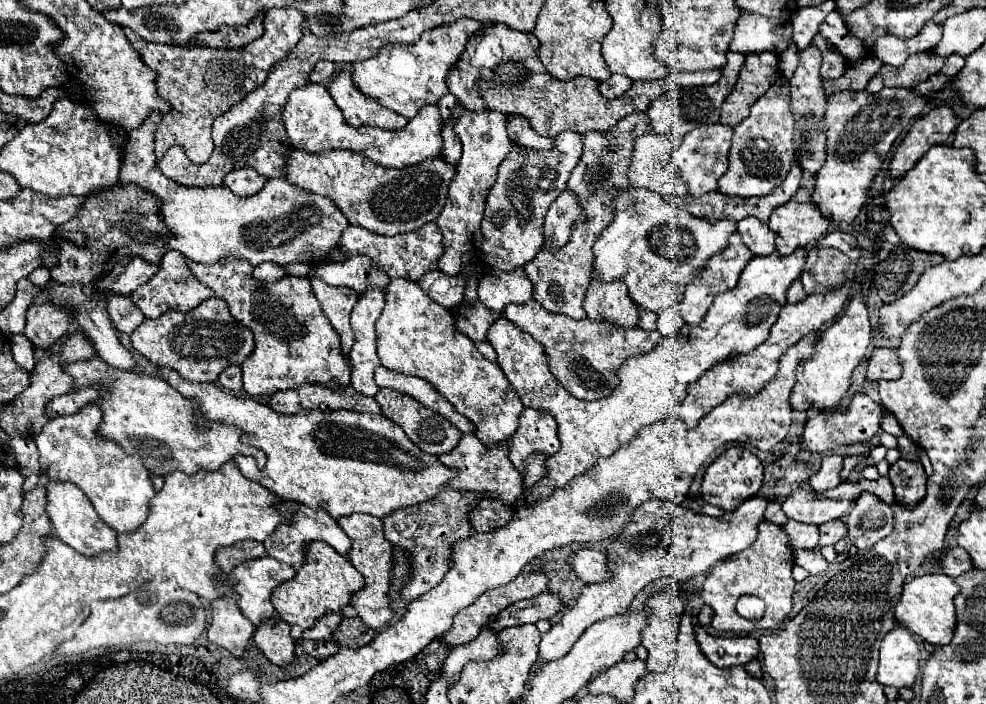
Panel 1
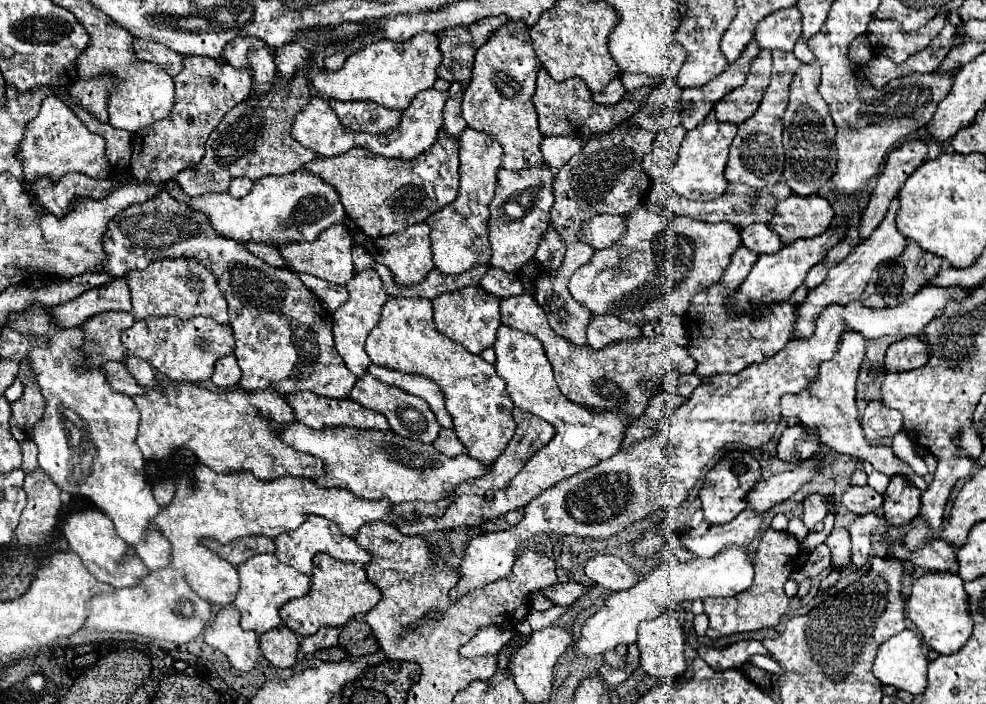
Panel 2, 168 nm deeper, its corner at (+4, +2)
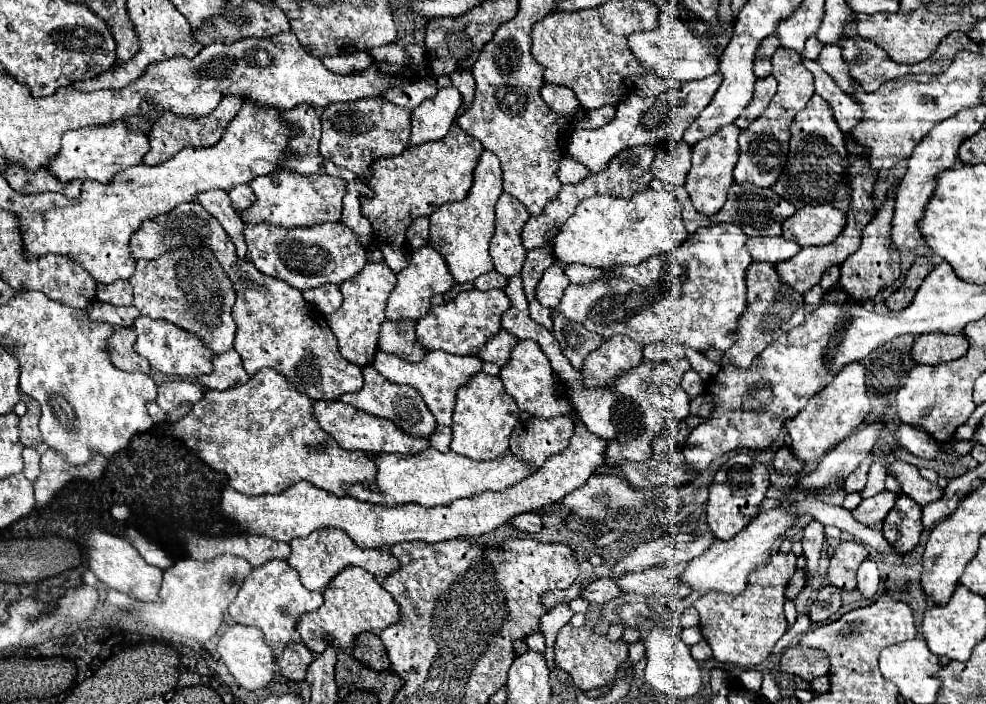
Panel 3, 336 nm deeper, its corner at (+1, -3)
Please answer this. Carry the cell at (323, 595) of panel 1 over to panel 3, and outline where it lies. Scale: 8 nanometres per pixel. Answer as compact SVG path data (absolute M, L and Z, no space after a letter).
M344 567L324 589L324 605L312 613L300 617L296 625L304 645L314 651L322 653L328 645L332 647L352 647L354 637L364 631L384 629L398 621L398 605L392 595L378 583L378 579L360 569L360 567Z

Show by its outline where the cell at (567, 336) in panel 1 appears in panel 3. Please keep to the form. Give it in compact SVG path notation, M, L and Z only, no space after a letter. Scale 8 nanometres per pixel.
M520 275L510 279L506 287L506 295L510 299L510 309L502 315L502 329L506 329L518 339L534 339L542 347L544 355L550 359L554 375L564 385L562 389L564 397L578 411L588 431L596 433L602 439L608 439L608 453L606 453L608 465L618 465L618 461L622 459L646 461L652 455L650 443L662 431L662 427L668 427L670 423L678 423L684 417L688 417L690 399L680 387L682 375L690 369L690 361L686 357L680 361L664 361L664 363L652 363L644 359L636 369L624 373L624 377L616 377L616 385L612 385L612 389L584 389L584 385L580 385L582 369L576 369L562 355L554 335L530 317Z

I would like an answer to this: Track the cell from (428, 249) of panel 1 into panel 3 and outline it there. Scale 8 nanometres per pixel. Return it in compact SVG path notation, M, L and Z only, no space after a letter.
M428 245L408 251L408 267L402 269L396 275L396 279L398 279L396 287L392 289L392 293L388 297L388 305L386 305L386 317L392 321L424 317L430 309L430 297L436 293L446 293L454 285L444 259L440 257L440 253L436 253Z

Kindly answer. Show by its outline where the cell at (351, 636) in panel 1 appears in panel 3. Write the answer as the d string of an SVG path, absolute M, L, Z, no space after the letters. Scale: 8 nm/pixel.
M374 633L358 635L356 641L354 641L354 647L352 647L352 655L360 663L370 667L370 669L376 669L376 671L390 669L390 661L388 661L386 649L384 649L382 641Z

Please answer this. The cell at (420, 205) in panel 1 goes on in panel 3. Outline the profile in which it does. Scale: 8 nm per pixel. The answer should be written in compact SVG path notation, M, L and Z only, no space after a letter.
M452 123L446 137L434 143L424 143L410 147L396 157L374 159L370 165L370 177L364 183L370 185L372 197L364 197L362 213L372 225L374 243L384 253L384 261L394 273L404 269L406 263L406 231L416 217L430 217L436 207L462 201L472 185L472 171L482 153L482 143L472 135L464 133L456 123Z

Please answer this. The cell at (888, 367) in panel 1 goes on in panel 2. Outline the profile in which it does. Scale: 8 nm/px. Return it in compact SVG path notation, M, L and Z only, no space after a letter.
M907 336L889 346L885 356L887 372L905 372L925 366L929 360L929 348L921 336Z

